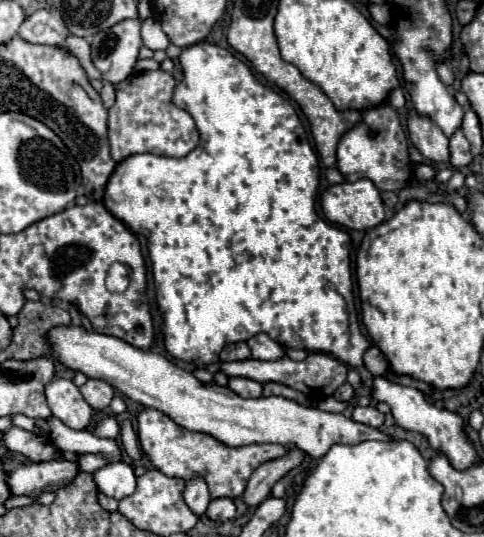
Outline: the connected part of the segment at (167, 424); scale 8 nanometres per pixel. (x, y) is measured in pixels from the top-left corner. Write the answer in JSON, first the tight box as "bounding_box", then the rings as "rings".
{"bounding_box":[138,408,288,498],"rings":[[[146,408],[144,412],[140,412],[138,438],[140,438],[142,450],[146,452],[154,468],[164,472],[166,476],[182,478],[186,482],[196,476],[202,476],[208,484],[212,498],[220,498],[220,496],[238,498],[244,492],[250,474],[260,464],[282,458],[288,452],[286,446],[278,446],[278,444],[252,444],[252,446],[242,446],[242,448],[228,448],[208,434],[190,432],[178,426],[174,420],[170,420],[170,416],[154,408]]]}

